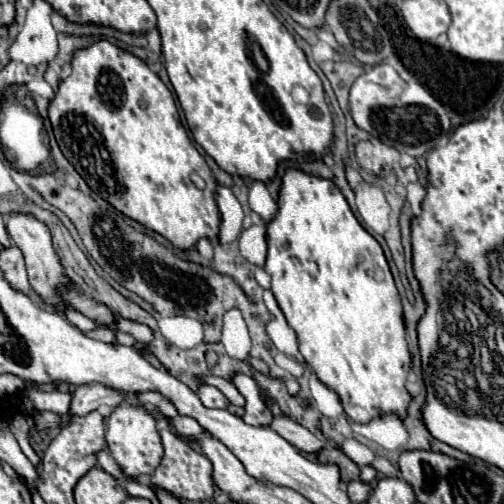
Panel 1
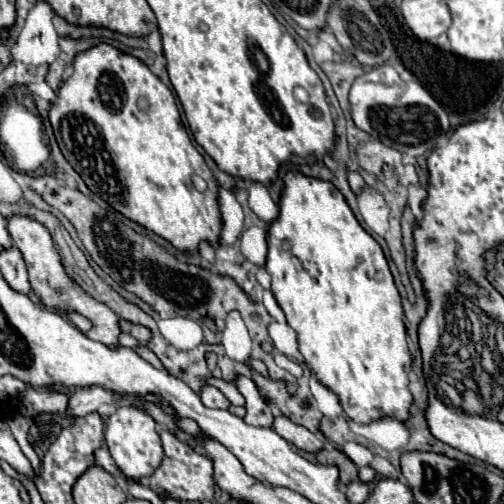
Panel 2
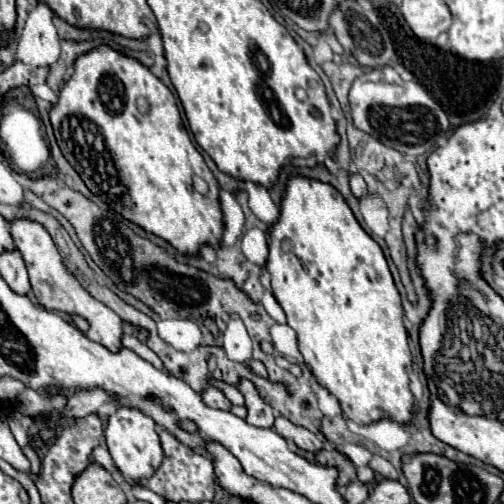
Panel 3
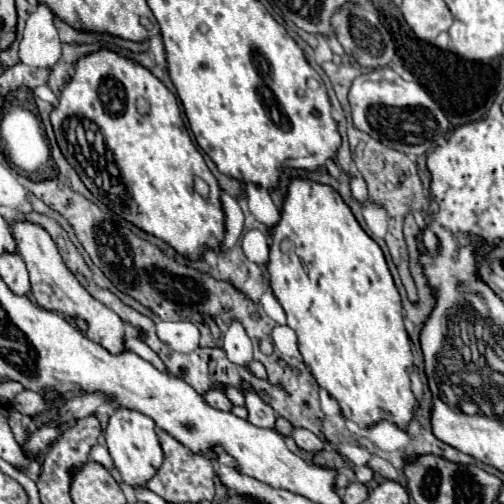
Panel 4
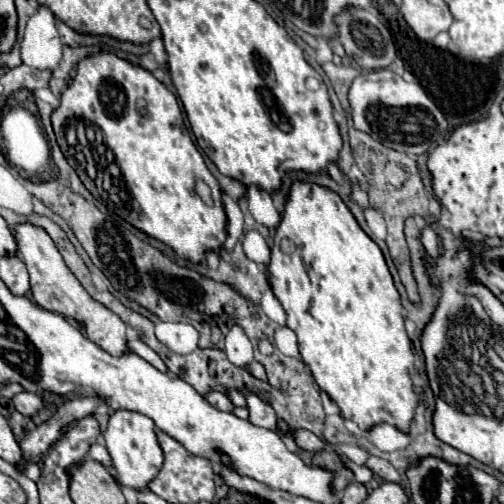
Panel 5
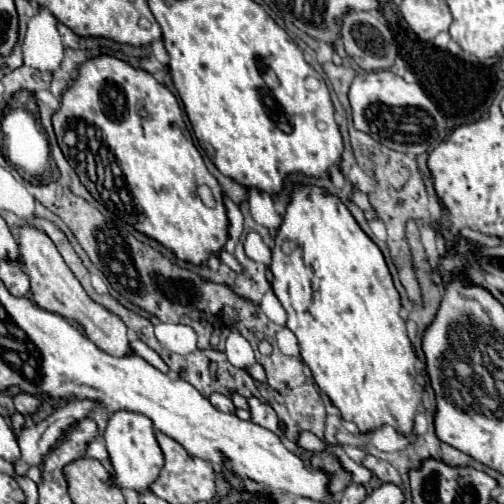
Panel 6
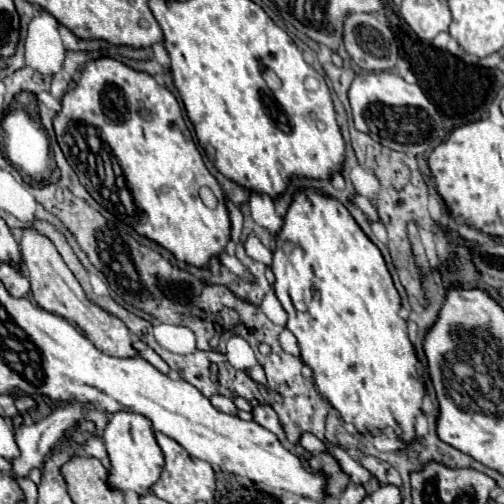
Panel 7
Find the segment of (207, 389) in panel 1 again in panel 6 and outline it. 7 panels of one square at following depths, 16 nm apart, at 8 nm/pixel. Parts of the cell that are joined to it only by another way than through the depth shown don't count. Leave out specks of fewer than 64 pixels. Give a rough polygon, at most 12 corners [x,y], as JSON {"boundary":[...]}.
{"boundary":[[210,396],[210,404],[222,412],[234,414],[236,406],[226,396]]}

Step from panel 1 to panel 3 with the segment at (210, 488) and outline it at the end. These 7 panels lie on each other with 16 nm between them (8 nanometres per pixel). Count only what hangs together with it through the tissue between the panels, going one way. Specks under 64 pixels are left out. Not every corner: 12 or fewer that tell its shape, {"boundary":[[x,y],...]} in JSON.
{"boundary":[[164,428],[148,488],[170,502],[214,498],[214,468]]}

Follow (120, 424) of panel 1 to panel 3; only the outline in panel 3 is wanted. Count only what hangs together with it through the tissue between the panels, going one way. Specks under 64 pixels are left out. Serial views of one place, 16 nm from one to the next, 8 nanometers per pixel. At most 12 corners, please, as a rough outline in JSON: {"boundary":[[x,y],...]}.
{"boundary":[[120,406],[104,430],[126,484],[144,484],[164,452],[154,420]]}

